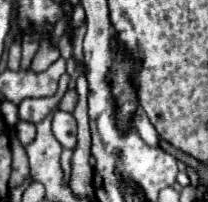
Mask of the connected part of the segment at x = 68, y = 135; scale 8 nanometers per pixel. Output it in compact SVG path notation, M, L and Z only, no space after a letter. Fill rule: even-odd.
M58 110L58 112L54 114L52 132L63 148L73 149L77 145L77 124L74 116L72 116L70 112ZM60 118L62 118L62 120L64 120L64 118L70 118L70 124L68 124L66 128L60 126Z

